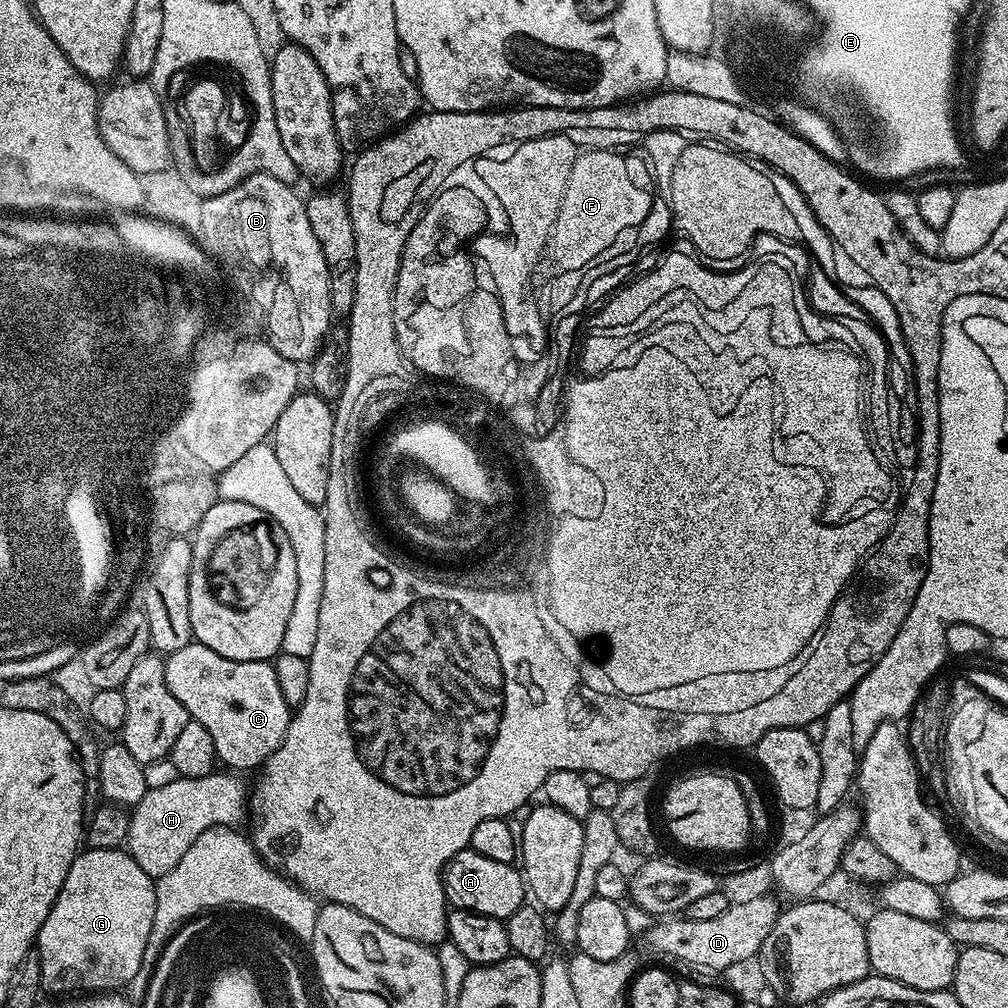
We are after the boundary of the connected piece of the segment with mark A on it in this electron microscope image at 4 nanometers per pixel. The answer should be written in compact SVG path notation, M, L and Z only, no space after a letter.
M470 846L462 849L444 867L444 897L452 908L465 908L490 918L506 921L526 903L526 885L515 863L493 862Z

